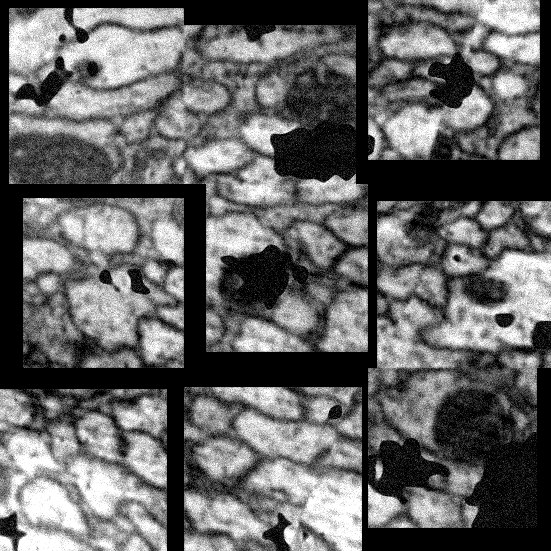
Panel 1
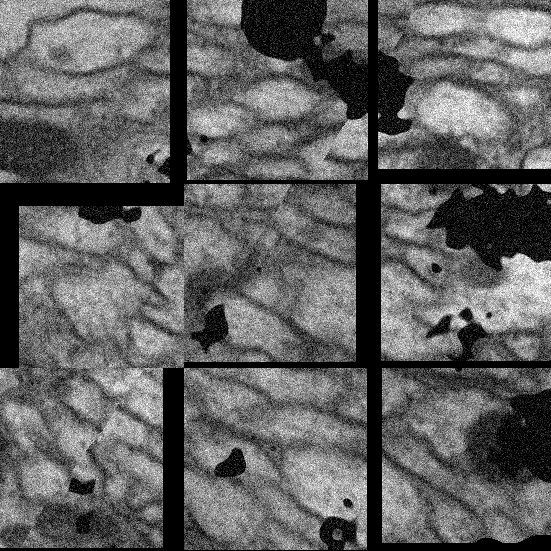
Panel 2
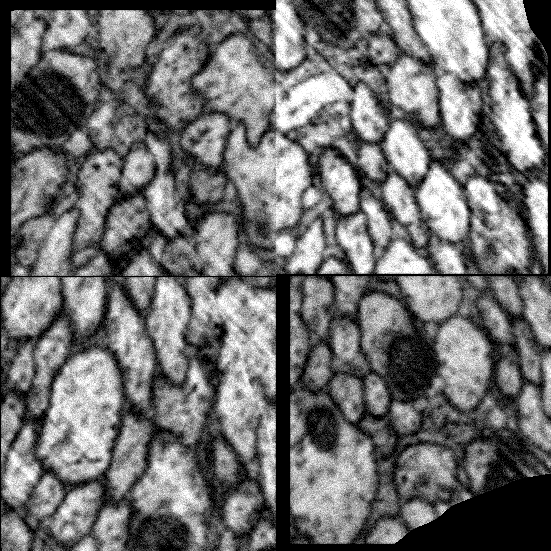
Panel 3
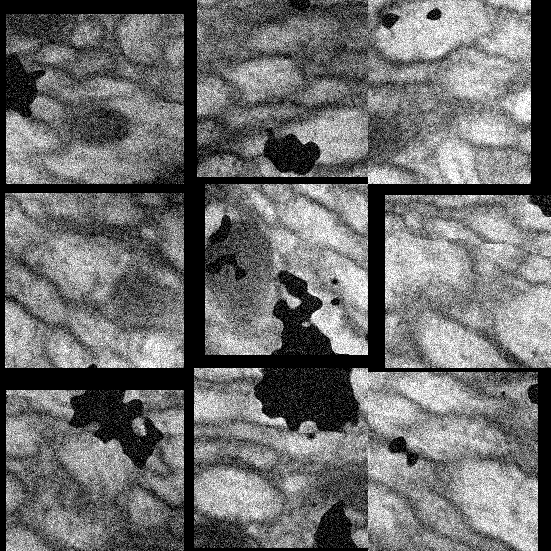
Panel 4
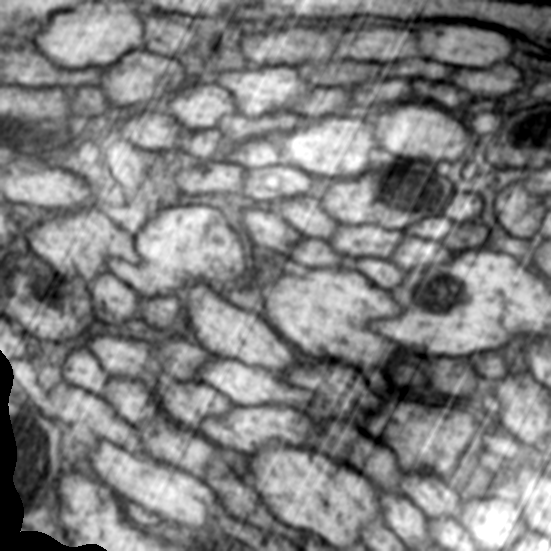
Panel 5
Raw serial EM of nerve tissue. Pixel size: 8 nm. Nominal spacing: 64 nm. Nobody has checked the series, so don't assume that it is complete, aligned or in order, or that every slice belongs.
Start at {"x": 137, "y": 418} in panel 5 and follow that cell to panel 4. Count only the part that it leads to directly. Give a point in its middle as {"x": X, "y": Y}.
{"x": 362, "y": 210}

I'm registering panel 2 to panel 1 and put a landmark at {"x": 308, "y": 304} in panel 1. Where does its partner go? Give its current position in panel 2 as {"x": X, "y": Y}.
{"x": 289, "y": 284}

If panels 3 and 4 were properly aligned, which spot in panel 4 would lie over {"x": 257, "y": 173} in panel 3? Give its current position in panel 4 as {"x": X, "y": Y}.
{"x": 397, "y": 283}

